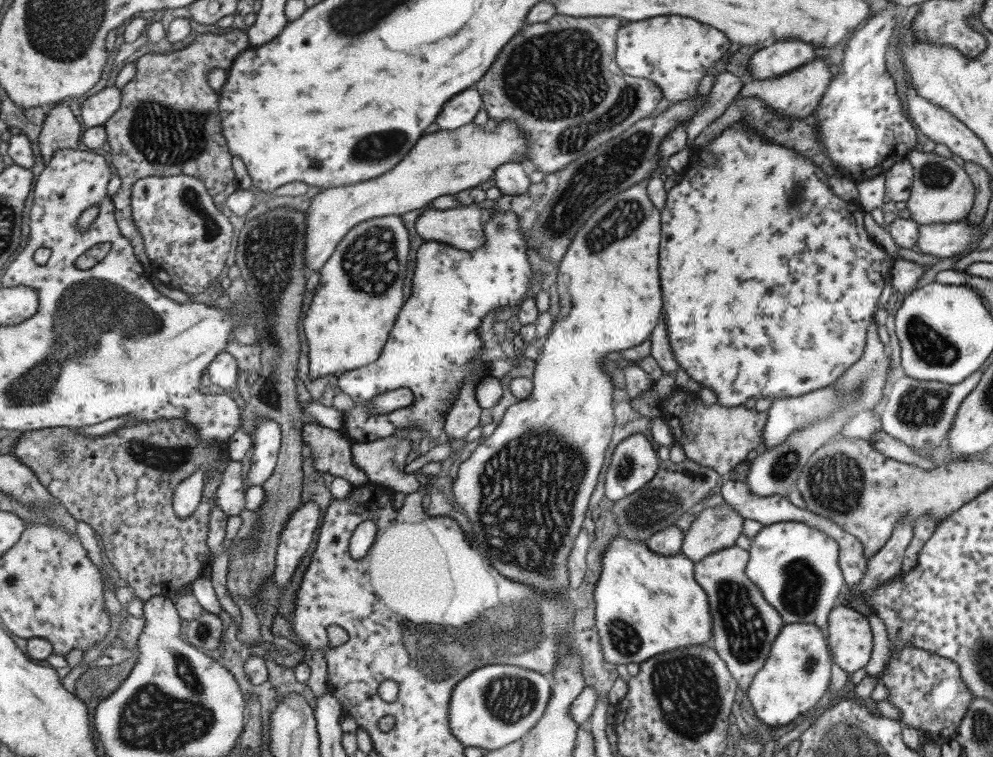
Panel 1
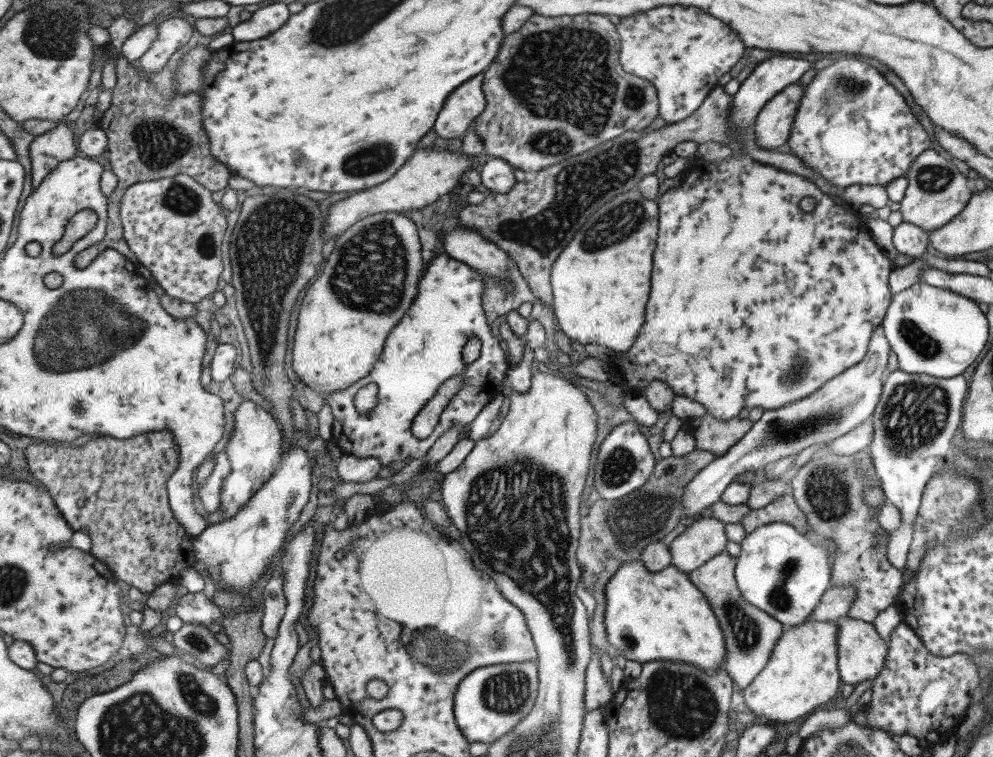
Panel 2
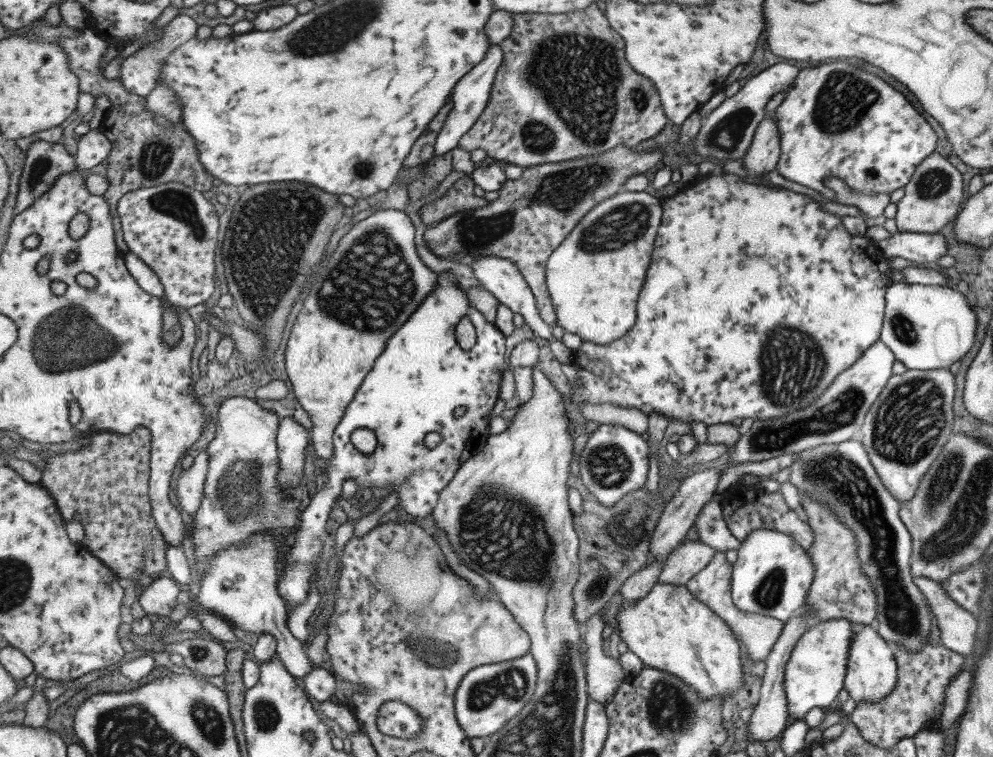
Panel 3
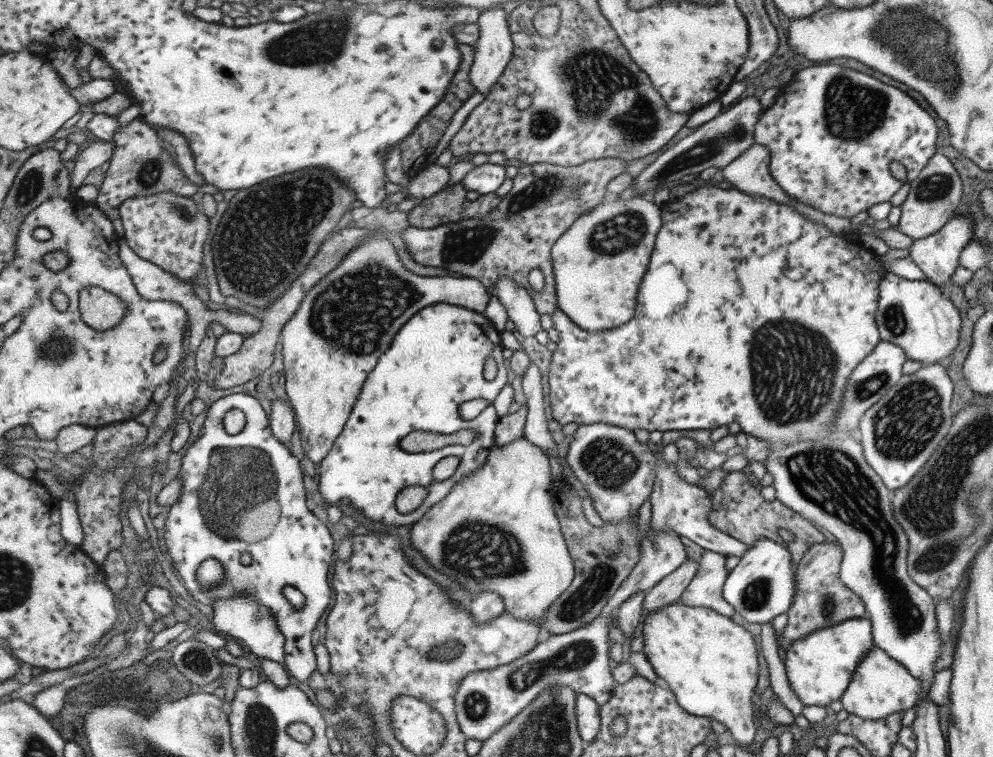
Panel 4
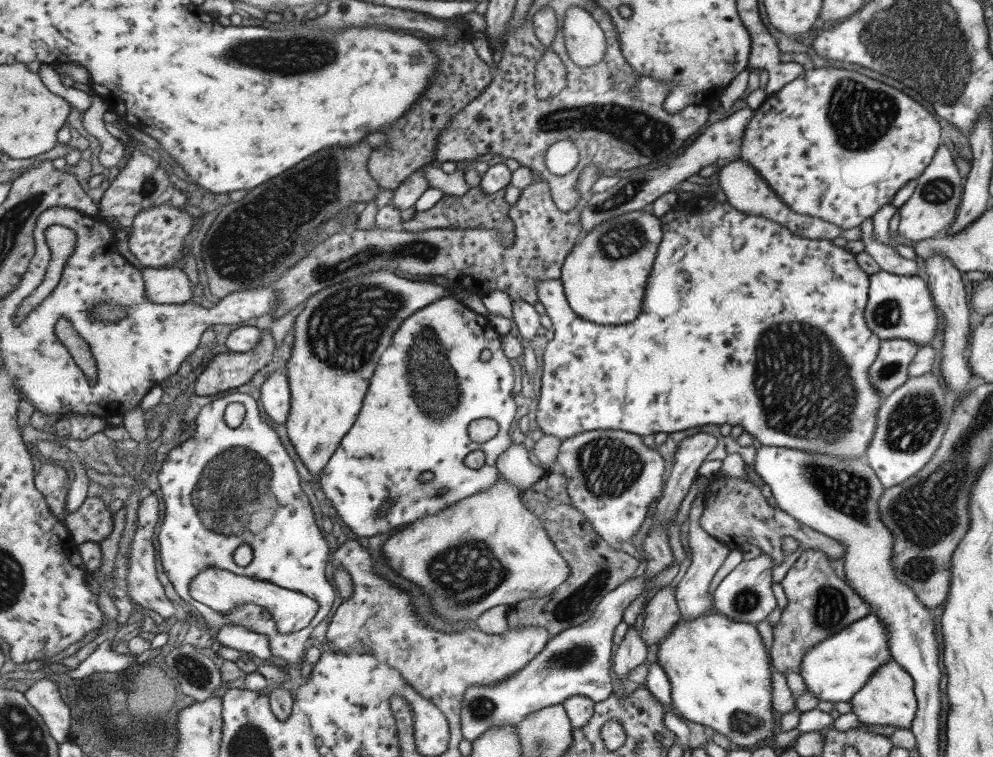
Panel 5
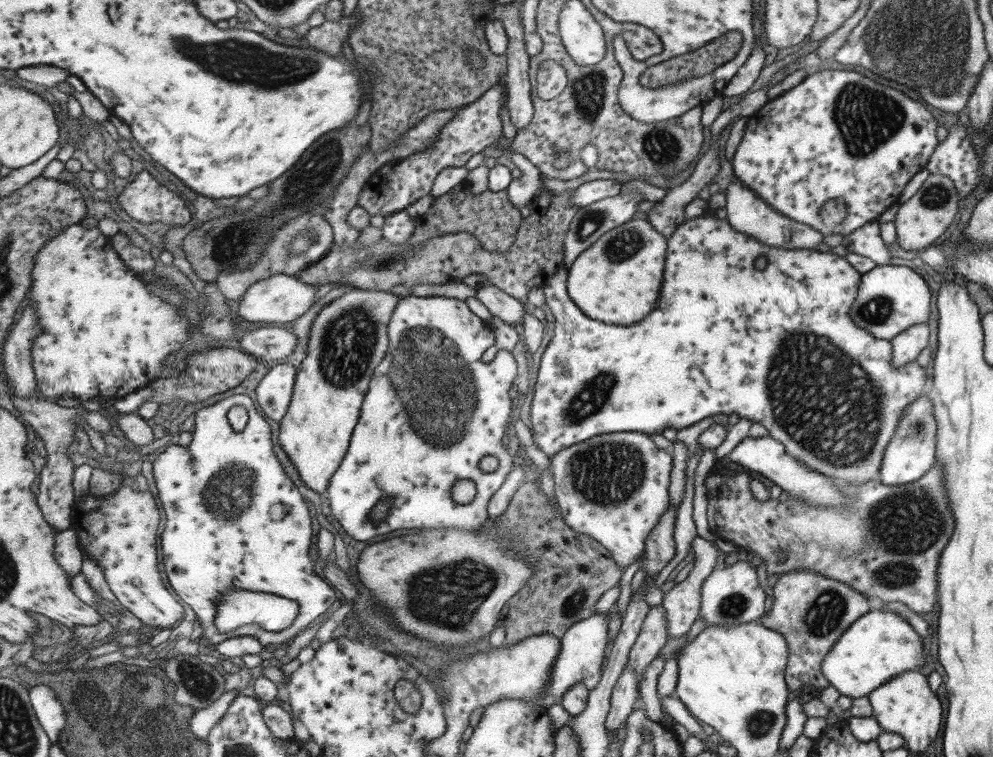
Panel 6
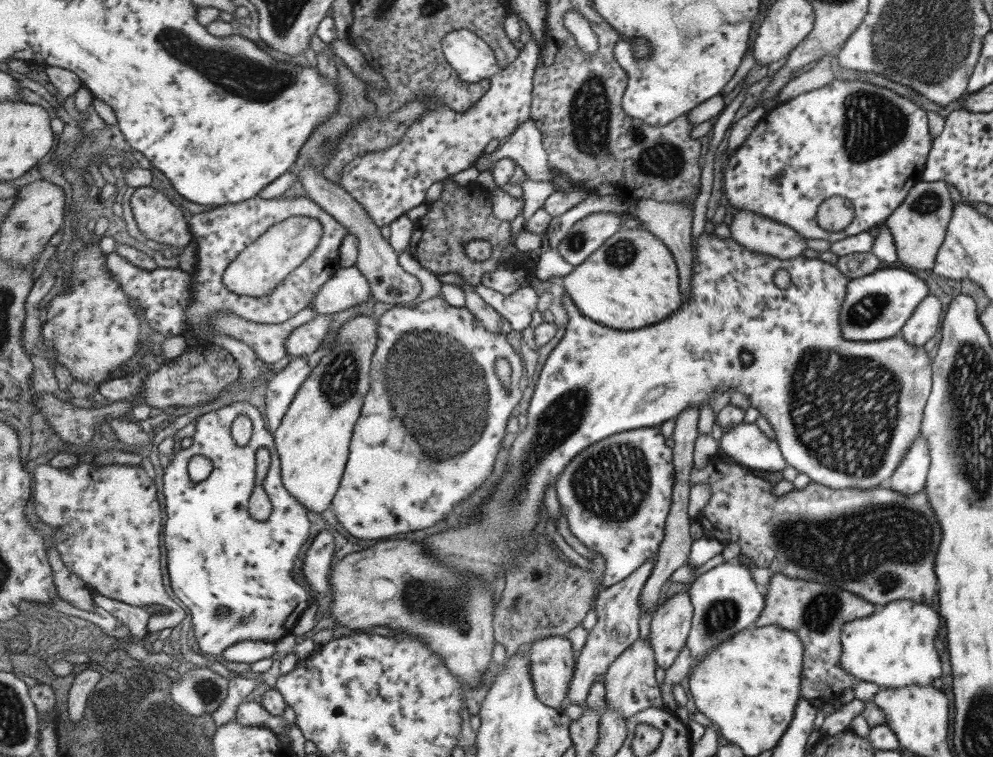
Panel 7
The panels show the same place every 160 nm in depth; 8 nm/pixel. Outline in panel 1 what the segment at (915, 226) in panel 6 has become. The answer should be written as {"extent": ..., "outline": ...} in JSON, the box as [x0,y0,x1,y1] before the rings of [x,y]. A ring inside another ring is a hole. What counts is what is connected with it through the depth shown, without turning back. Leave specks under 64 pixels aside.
{"extent":[905,152,974,225],"outline":[[[911,152],[906,159],[913,169],[913,180],[905,201],[911,220],[918,225],[966,222],[974,201],[974,188],[964,168],[934,152]]]}

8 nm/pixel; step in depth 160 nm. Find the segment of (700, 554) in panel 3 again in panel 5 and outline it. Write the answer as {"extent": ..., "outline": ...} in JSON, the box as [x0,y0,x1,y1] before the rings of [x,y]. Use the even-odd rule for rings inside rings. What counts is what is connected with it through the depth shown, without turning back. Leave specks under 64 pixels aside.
{"extent":[639,587,680,646],"outline":[[[663,587],[645,601],[643,622],[639,633],[642,642],[648,646],[656,644],[680,620],[680,614],[674,599],[674,587]]]}

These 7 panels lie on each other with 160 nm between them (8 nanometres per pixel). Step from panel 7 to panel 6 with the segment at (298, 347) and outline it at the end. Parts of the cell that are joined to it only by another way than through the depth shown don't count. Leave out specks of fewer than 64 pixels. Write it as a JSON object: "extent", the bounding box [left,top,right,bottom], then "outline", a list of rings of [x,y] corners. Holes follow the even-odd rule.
{"extent":[239,326,299,363],"outline":[[[268,326],[249,331],[239,343],[245,352],[267,363],[274,363],[296,352],[299,338],[290,328]]]}

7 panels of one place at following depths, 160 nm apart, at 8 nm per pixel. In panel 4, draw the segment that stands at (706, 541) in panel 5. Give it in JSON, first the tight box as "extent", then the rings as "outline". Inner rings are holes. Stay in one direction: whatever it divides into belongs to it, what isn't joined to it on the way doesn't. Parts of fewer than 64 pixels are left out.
{"extent":[678,549,734,617],"outline":[[[703,549],[697,563],[697,570],[685,590],[680,594],[678,602],[685,606],[703,607],[714,610],[717,614],[729,617],[734,613],[733,607],[722,597],[722,584],[728,571],[725,569],[726,555]]]}

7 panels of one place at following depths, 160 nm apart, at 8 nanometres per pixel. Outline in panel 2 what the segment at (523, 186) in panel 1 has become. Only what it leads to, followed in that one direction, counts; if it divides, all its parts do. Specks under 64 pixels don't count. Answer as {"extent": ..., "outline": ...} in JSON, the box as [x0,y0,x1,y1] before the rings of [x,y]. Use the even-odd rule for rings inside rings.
{"extent":[479,157,518,194],"outline":[[[490,157],[479,169],[481,182],[487,190],[507,194],[518,183],[514,170],[506,160]]]}

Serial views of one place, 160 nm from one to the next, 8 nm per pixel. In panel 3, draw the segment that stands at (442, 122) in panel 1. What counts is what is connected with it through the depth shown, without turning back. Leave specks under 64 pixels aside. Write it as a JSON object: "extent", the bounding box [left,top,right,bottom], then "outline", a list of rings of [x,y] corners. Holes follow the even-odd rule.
{"extent":[435,43,505,157],"outline":[[[492,43],[491,49],[488,50],[484,60],[481,61],[479,65],[475,66],[473,70],[470,70],[457,83],[457,86],[452,93],[454,107],[446,118],[447,122],[445,122],[442,131],[437,137],[435,154],[439,157],[441,157],[442,154],[447,154],[447,152],[451,152],[454,148],[460,146],[460,140],[471,130],[471,128],[473,128],[473,125],[479,120],[479,117],[487,108],[497,73],[504,61],[504,56],[505,53],[503,47]]]}

